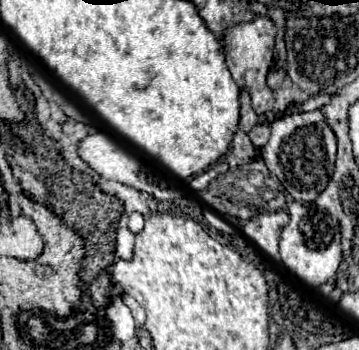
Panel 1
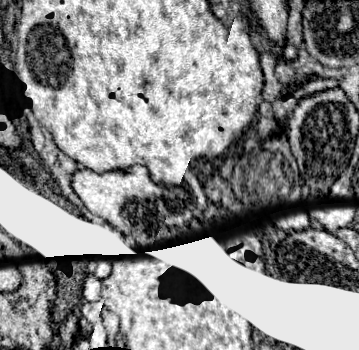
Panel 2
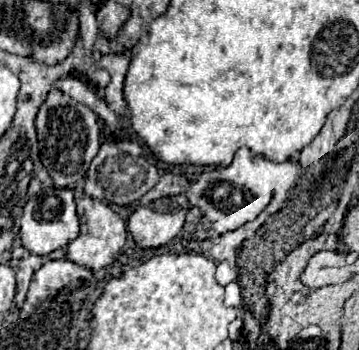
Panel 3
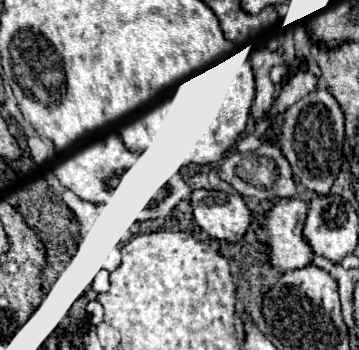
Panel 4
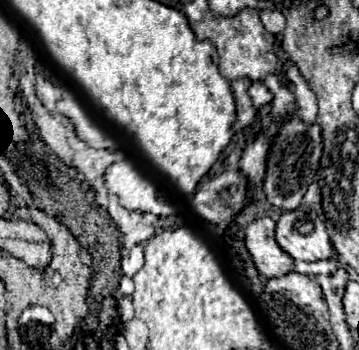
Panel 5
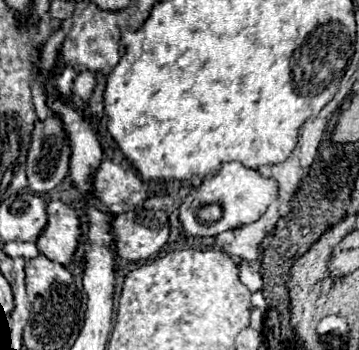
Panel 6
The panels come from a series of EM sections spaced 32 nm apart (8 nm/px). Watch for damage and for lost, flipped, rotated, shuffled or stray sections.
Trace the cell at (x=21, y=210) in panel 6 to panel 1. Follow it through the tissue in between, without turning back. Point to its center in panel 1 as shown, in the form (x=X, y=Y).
(x=311, y=245)

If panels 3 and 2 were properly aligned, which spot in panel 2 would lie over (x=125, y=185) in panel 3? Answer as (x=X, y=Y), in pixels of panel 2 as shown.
(x=262, y=196)

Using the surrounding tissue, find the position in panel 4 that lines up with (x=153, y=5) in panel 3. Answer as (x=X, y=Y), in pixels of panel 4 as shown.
(x=236, y=30)

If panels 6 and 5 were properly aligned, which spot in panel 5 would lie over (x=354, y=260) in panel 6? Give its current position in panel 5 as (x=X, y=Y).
(x=27, y=252)

